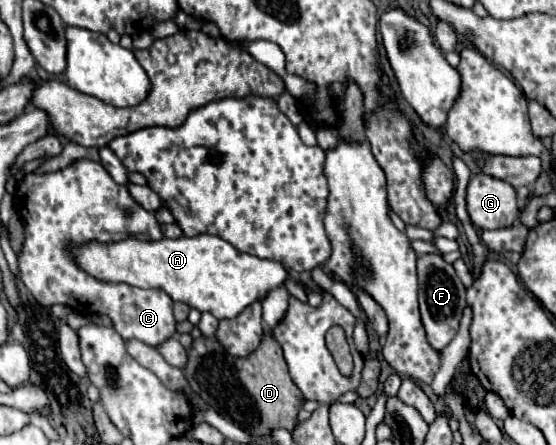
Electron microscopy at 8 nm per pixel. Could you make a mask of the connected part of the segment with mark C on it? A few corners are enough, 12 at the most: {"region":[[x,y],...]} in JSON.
{"region":[[88,159],[20,181],[20,281],[102,313],[124,341],[176,335],[161,289],[102,283],[68,243],[162,239]]}

